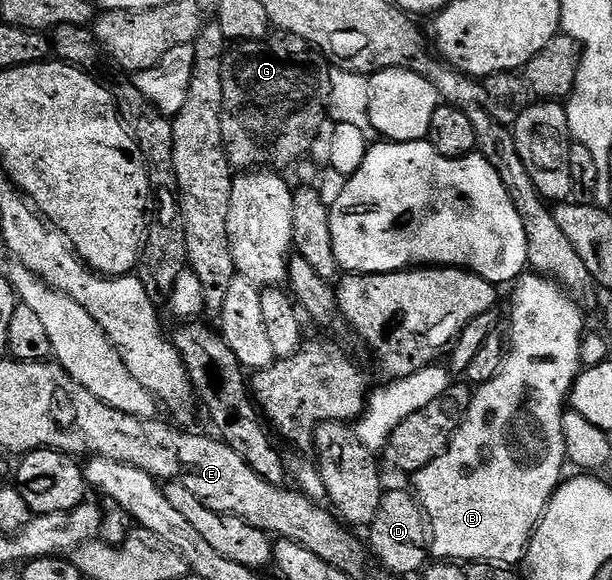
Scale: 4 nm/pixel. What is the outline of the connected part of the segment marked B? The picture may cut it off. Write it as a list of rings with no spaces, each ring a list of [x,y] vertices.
[[[526,272],[523,273],[521,278],[517,279],[514,288],[514,303],[510,306],[510,326],[508,325],[508,353],[506,362],[502,365],[502,370],[495,378],[481,383],[473,391],[474,399],[468,408],[466,419],[460,424],[460,428],[454,433],[453,438],[450,439],[450,447],[439,458],[432,460],[432,464],[428,464],[423,470],[419,470],[413,475],[414,486],[412,485],[412,490],[425,513],[428,523],[428,550],[438,560],[493,560],[498,564],[514,564],[510,562],[516,561],[517,558],[518,561],[525,559],[526,547],[530,544],[530,537],[534,534],[547,504],[550,503],[550,497],[554,495],[555,490],[563,481],[564,473],[562,474],[562,469],[567,469],[568,466],[562,416],[568,410],[570,389],[574,387],[574,382],[583,369],[582,339],[588,330],[586,318],[582,315],[581,308],[578,307],[581,305],[552,278]]]

